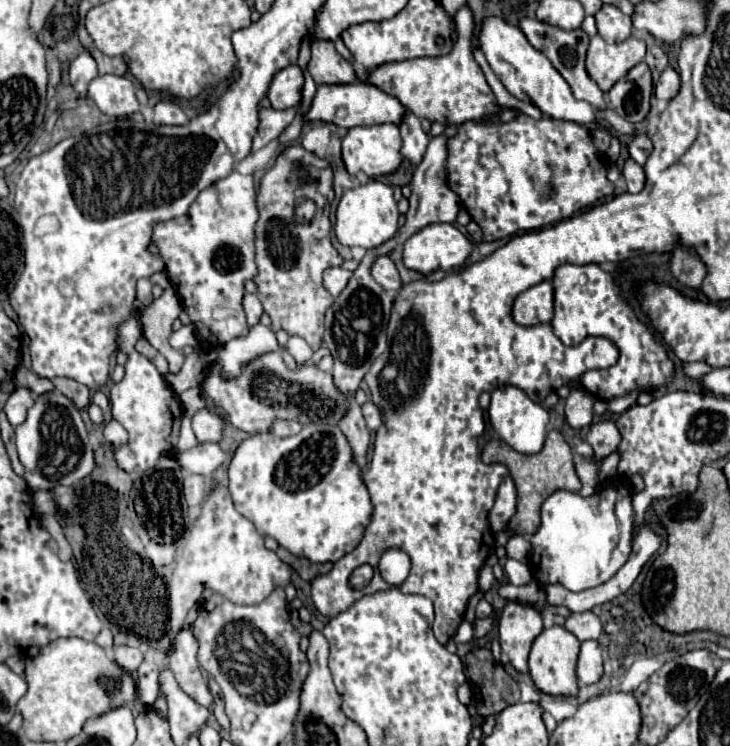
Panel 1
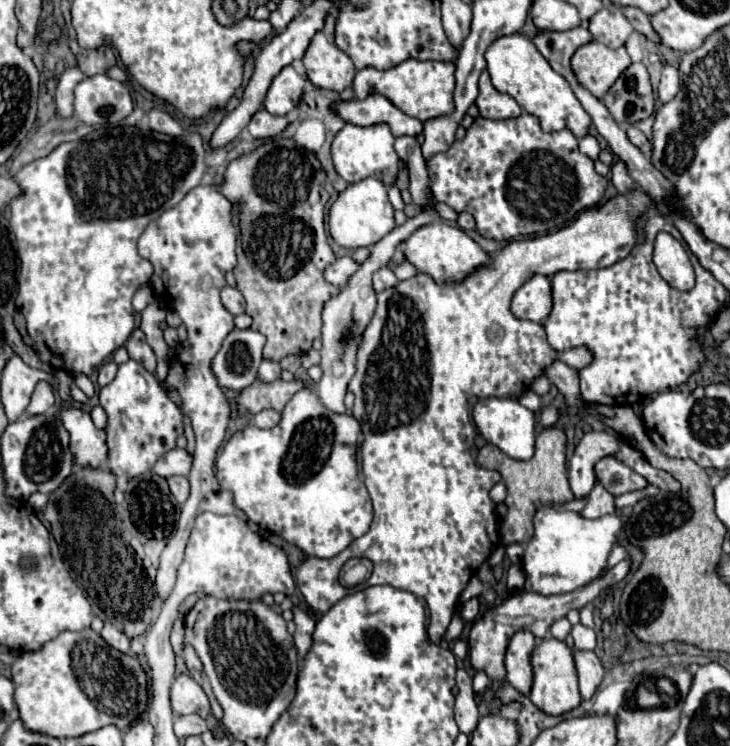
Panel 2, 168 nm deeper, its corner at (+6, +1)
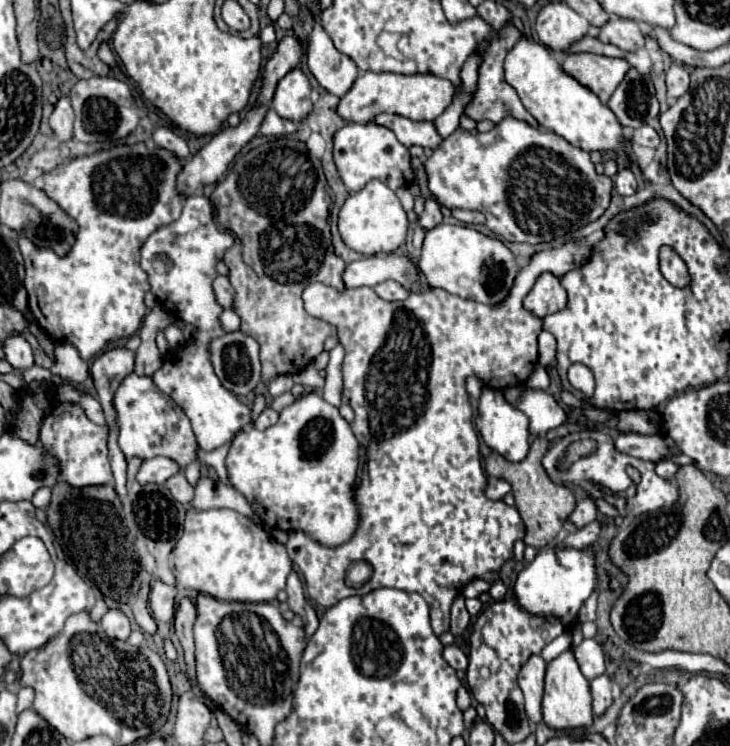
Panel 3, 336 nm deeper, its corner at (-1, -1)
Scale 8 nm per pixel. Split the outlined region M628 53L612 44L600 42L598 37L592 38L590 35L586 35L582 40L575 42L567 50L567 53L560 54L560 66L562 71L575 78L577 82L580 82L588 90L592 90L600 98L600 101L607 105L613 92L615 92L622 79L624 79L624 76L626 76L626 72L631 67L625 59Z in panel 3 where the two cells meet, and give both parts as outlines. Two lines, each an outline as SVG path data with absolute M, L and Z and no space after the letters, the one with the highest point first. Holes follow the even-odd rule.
M586 35L582 40L575 42L567 53L591 53L601 56L608 56L609 58L622 58L625 59L629 52L621 50L612 44L605 44L598 40L598 37L592 38Z
M563 53L559 58L562 71L592 90L606 105L631 67L626 59L591 53Z

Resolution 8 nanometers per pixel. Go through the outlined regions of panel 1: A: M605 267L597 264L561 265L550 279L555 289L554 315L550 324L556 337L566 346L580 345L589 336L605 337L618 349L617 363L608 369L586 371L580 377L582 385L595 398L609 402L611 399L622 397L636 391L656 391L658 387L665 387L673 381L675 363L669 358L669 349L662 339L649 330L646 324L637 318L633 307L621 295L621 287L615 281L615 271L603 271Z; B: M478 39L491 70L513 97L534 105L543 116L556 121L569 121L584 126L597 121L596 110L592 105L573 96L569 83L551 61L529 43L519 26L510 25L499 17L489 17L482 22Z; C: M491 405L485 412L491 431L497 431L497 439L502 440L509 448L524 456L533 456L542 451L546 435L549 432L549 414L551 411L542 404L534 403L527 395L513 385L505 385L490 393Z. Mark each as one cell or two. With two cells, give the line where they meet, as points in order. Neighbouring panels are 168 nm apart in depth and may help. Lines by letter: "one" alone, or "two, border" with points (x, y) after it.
A: one
B: one
C: one

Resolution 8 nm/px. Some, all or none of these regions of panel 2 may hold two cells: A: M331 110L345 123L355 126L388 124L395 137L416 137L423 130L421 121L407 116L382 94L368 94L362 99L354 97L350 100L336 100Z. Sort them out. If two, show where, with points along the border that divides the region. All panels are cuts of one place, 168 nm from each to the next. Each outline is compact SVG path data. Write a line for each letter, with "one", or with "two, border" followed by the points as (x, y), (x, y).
A: one

